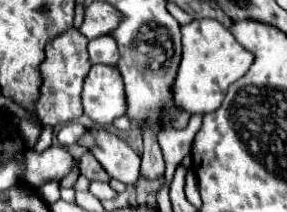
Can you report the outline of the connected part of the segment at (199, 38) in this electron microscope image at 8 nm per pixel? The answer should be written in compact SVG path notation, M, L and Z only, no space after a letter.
M212 18L192 20L182 26L182 62L174 82L174 100L176 104L190 114L208 114L214 112L228 90L228 86L252 66L254 56L236 42L232 32L218 24Z

